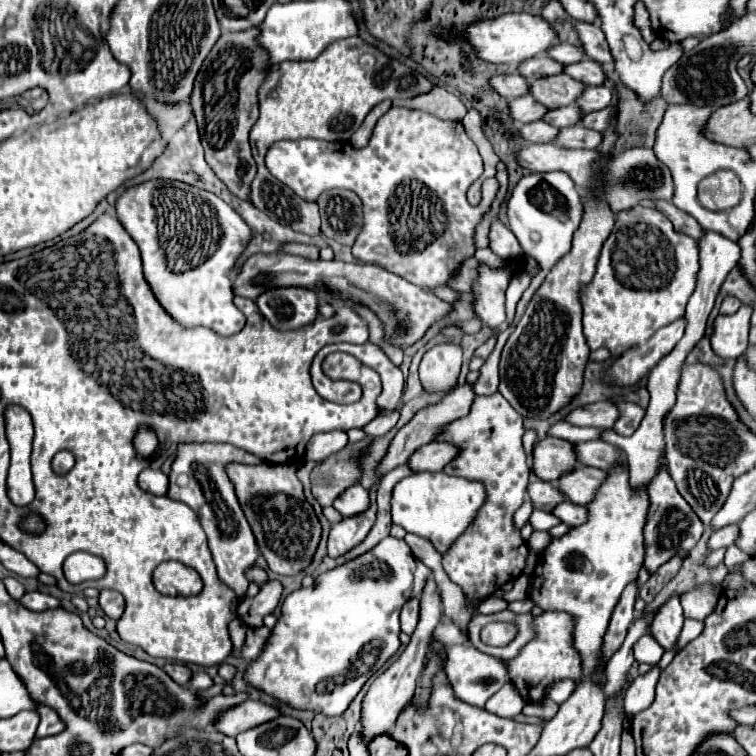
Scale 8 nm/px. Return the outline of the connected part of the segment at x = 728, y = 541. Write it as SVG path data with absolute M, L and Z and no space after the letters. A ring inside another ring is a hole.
M729 524L725 528L715 530L713 536L711 536L711 540L709 540L709 548L711 550L717 550L719 546L731 546L731 544L735 544L737 532L739 532L739 526L737 524Z

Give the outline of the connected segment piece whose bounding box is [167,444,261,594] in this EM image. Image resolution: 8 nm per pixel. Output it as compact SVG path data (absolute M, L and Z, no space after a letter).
M179 444L177 458L171 466L169 474L169 492L167 496L179 502L185 502L191 506L201 526L209 538L209 548L213 552L213 560L217 564L217 576L219 580L231 588L235 594L247 592L247 578L245 570L255 564L259 550L255 544L255 536L251 532L251 526L245 520L245 514L241 510L241 504L235 496L233 482L229 480L225 468L231 462L239 464L261 464L261 460L245 450L239 450L231 444Z

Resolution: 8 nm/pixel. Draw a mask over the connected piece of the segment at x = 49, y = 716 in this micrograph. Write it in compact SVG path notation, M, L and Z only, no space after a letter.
M37 704L37 712L41 716L41 722L39 722L39 728L37 728L37 736L35 736L34 741L37 738L45 738L45 736L51 736L51 734L59 734L63 730L63 722L61 718L47 706L43 704Z

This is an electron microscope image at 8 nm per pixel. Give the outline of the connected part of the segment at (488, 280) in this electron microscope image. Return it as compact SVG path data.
M483 264L479 266L479 278L475 282L475 312L483 324L497 328L505 322L505 290L515 272L515 264L501 270L491 270Z

